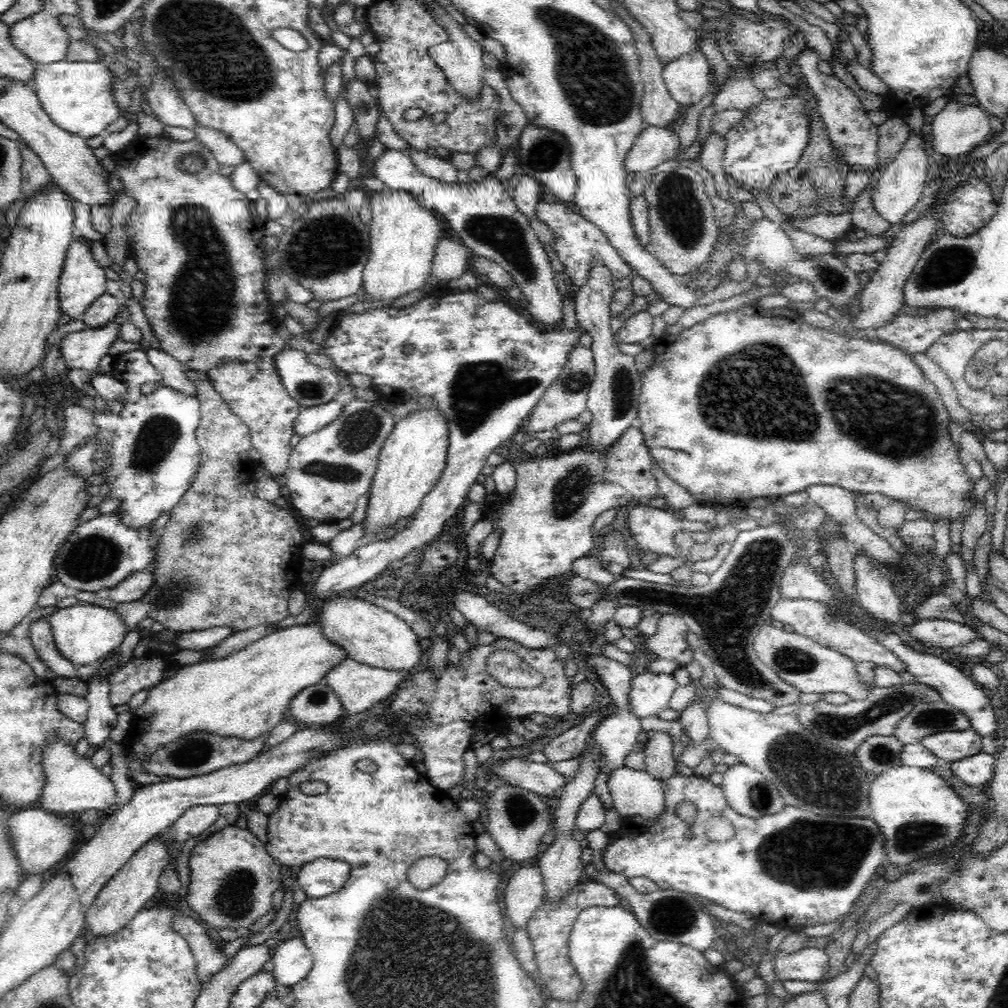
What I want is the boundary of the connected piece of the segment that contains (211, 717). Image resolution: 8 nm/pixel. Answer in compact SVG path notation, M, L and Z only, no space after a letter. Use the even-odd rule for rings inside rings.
M312 622L275 631L232 656L184 665L173 677L150 688L144 703L134 709L126 739L129 745L127 755L142 761L152 752L174 743L180 736L196 731L254 741L285 720L284 714L295 694L303 691L304 688L318 684L336 664L346 657L345 651L336 647L328 637L324 636L320 625Z

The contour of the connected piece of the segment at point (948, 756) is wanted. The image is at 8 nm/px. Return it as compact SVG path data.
M972 730L937 732L921 739L932 755L950 764L982 751L981 736Z

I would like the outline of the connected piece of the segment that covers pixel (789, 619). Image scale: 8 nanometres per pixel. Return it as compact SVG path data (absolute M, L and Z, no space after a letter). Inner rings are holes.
M780 597L776 607L772 610L772 618L774 624L784 626L786 624L794 628L794 632L801 636L806 636L814 640L817 644L830 648L842 655L848 656L855 664L858 662L870 662L892 668L896 673L906 671L894 653L890 653L888 649L880 647L876 641L872 641L870 637L866 637L858 628L851 626L844 620L837 620L833 616L829 616L828 608L818 601L804 599L788 599Z

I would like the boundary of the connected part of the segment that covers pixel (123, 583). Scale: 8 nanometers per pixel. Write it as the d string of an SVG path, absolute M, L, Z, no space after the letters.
M151 568L130 573L109 590L109 596L118 604L130 603L142 598L154 584L154 573Z

